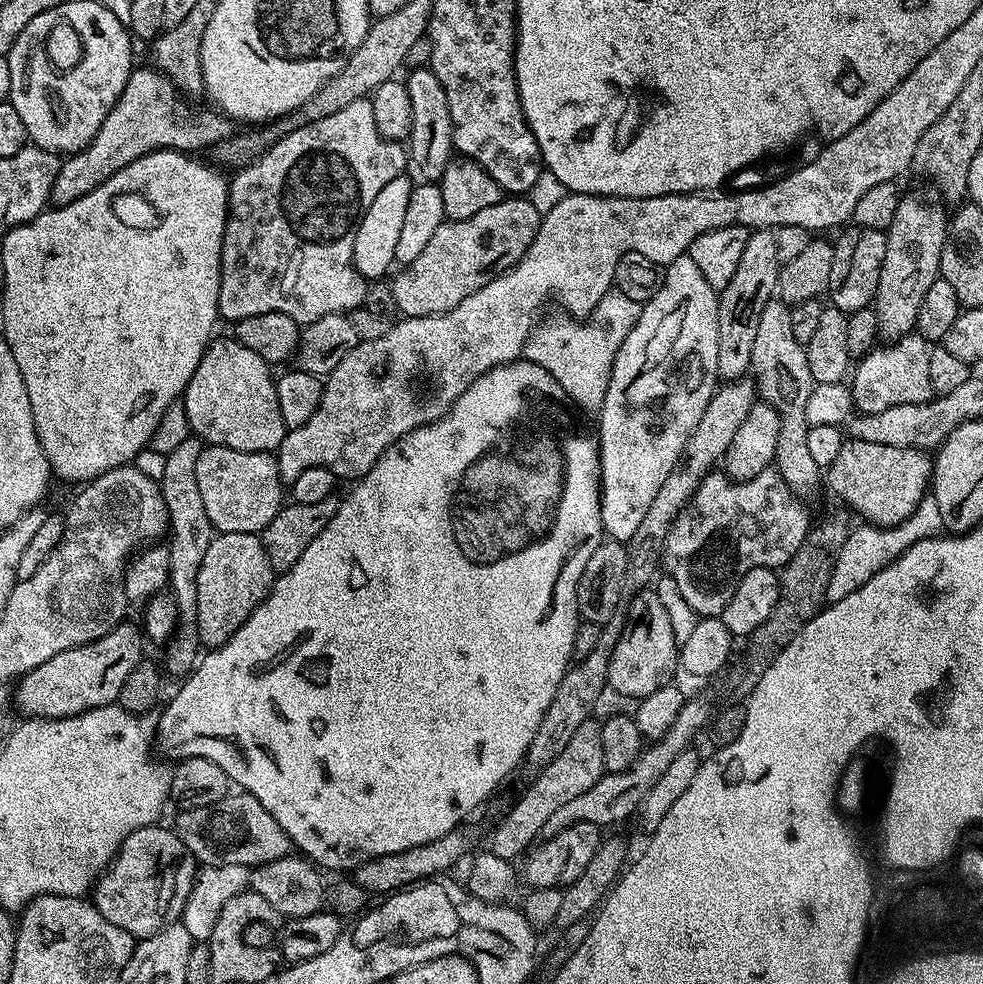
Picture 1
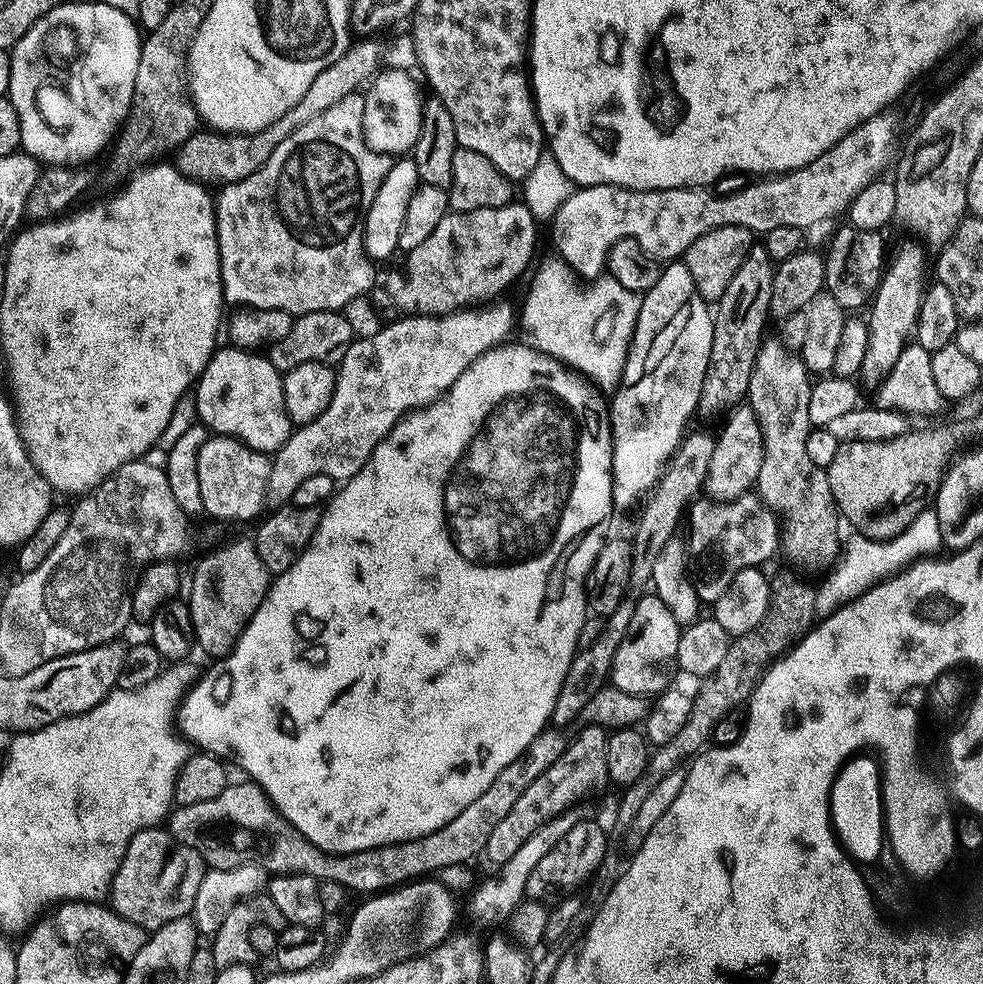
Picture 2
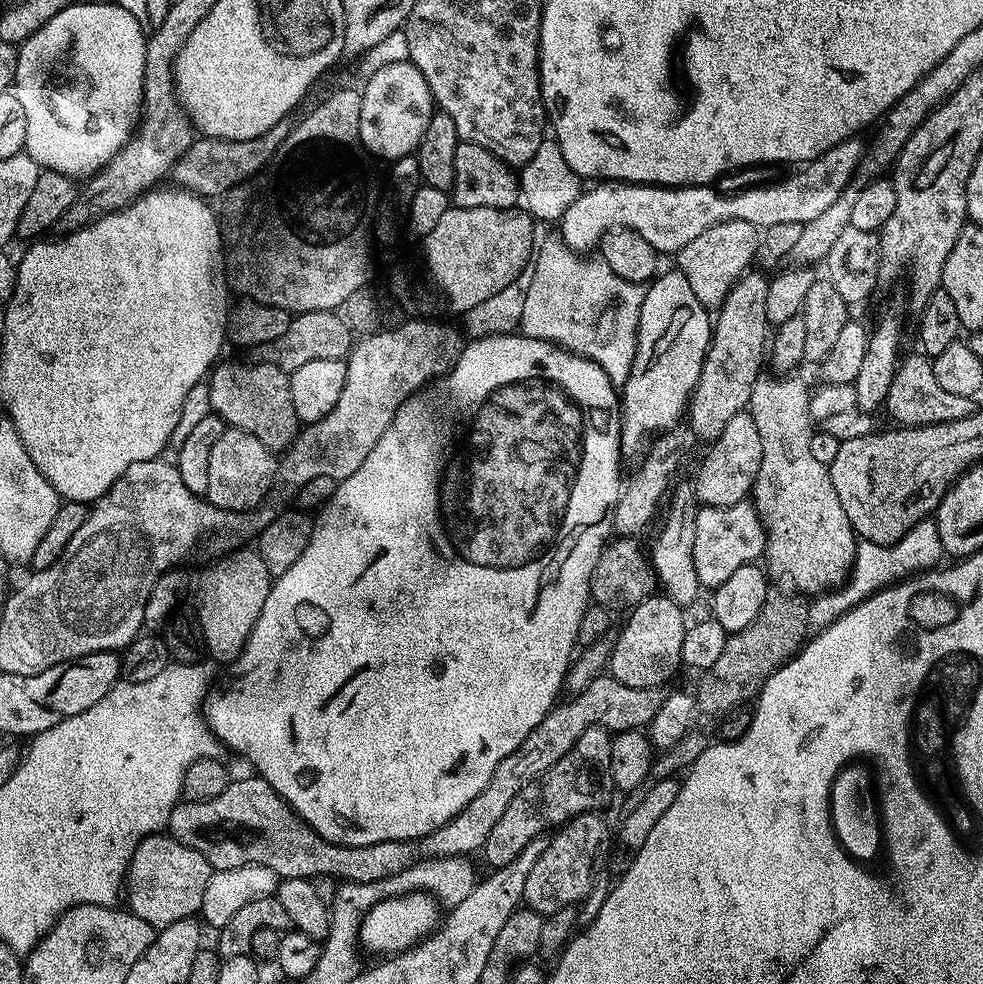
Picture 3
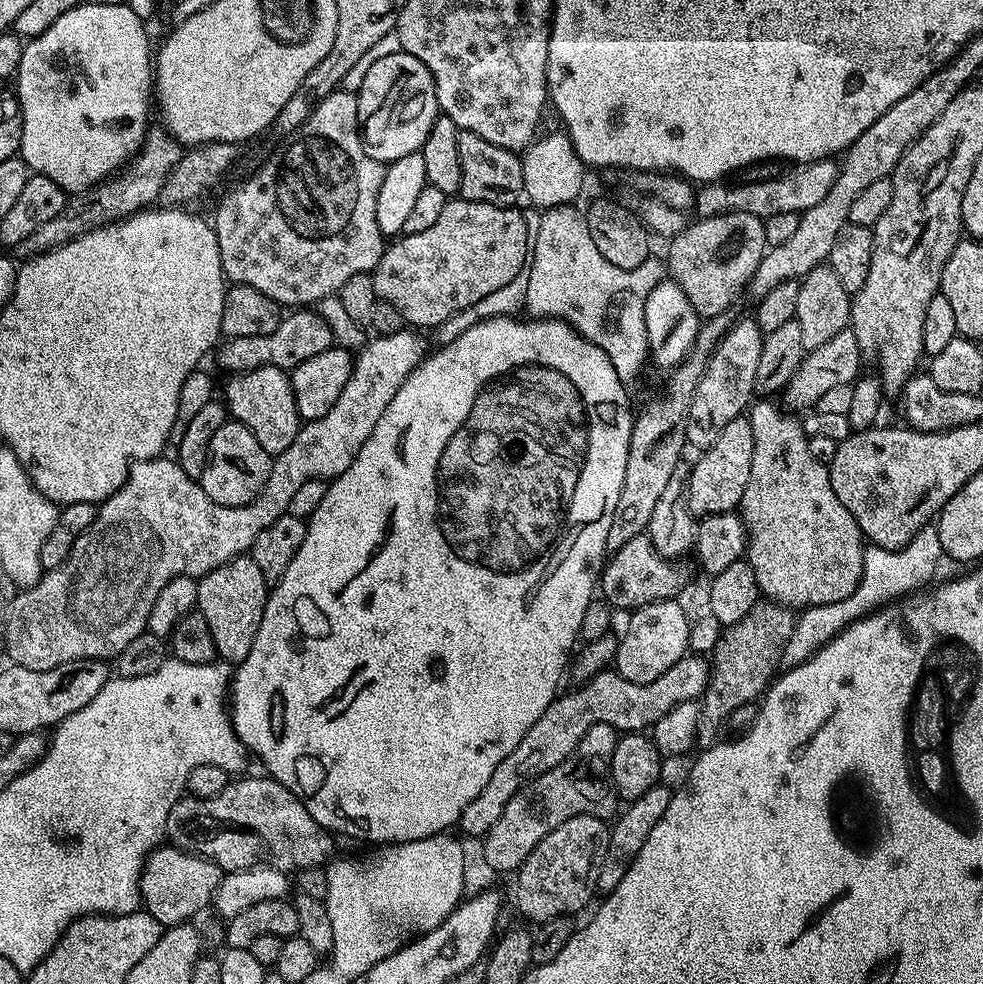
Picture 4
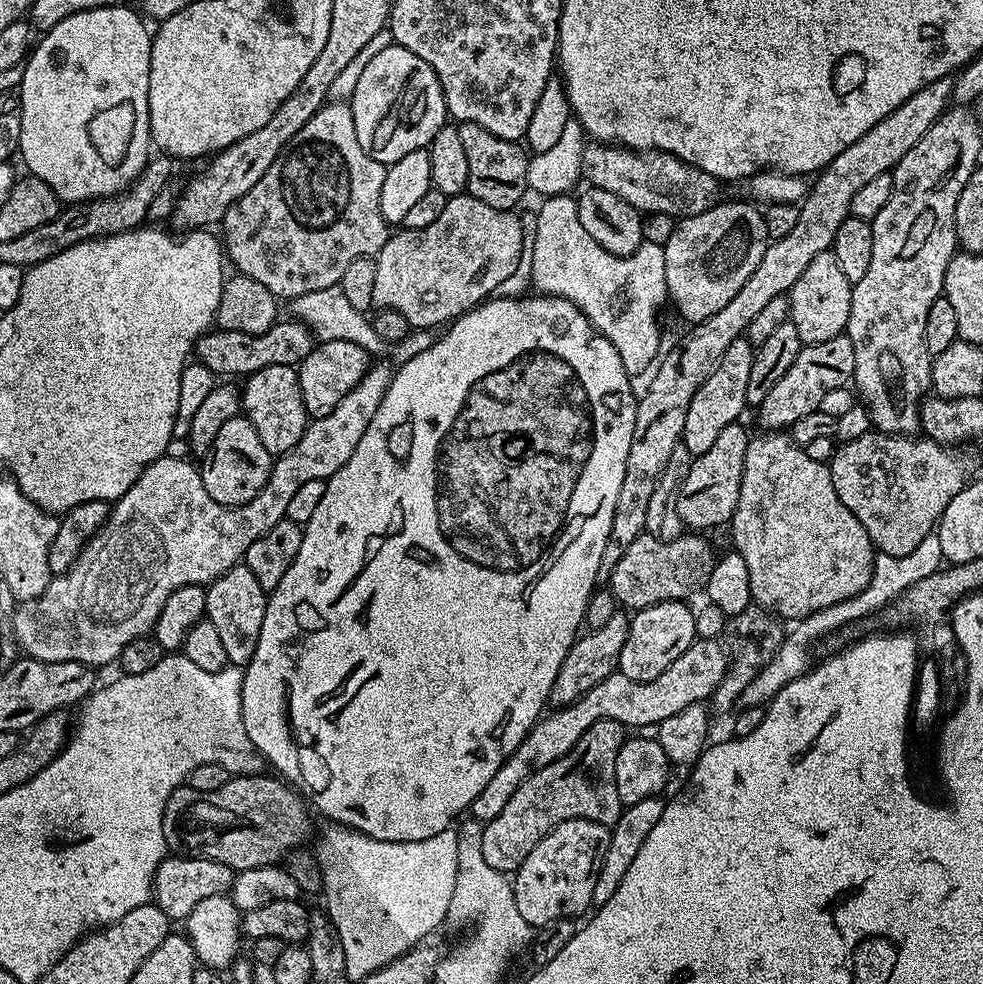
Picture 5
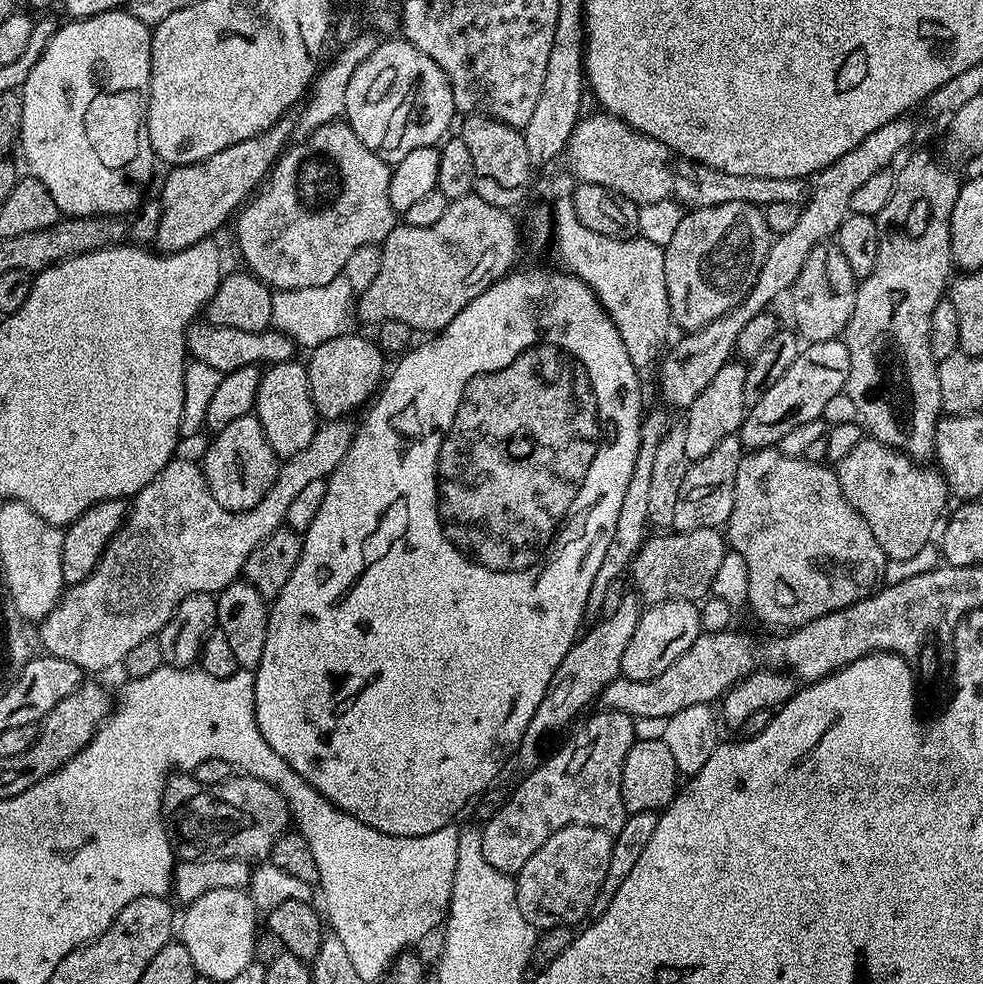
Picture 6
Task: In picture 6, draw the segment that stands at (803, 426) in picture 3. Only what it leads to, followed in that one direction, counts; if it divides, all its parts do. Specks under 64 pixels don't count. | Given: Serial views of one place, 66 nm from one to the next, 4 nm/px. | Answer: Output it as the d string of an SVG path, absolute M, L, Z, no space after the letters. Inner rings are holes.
M776 446L741 455L738 478L734 478L734 510L726 525L726 540L731 551L746 558L746 574L750 574L747 607L752 608L758 619L768 624L785 624L788 630L865 600L884 575L886 557L882 546L870 534L866 518L846 502L835 471L799 456L787 456Z

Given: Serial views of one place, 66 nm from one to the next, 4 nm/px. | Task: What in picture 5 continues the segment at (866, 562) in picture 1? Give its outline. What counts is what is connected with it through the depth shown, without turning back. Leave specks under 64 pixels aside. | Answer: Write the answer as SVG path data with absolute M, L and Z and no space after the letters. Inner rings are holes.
M933 534L922 538L910 554L901 556L891 556L885 552L876 552L874 566L872 567L872 577L866 586L854 598L846 598L846 602L838 602L834 606L826 606L826 610L818 610L809 616L803 616L801 620L795 621L785 631L784 640L776 654L769 658L762 666L760 673L752 682L747 684L746 690L742 691L738 704L740 708L764 708L770 701L776 697L778 692L790 682L794 682L800 676L804 675L810 667L812 652L812 643L819 636L828 636L831 632L836 632L839 628L844 628L847 624L852 624L855 620L860 620L863 616L868 616L871 612L886 608L893 600L897 600L903 592L910 586L922 582L922 578L930 578L930 574L939 572L945 563L942 554L942 542Z

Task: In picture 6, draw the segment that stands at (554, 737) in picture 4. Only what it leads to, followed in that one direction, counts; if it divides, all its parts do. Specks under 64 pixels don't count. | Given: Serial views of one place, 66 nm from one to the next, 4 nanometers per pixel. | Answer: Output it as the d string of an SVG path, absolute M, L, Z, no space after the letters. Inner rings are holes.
M734 631L704 632L692 643L690 650L686 650L686 654L682 654L682 658L678 658L678 662L674 662L674 666L670 666L662 674L658 674L658 678L653 680L617 678L614 682L610 682L610 686L606 686L606 690L600 695L599 703L607 710L618 710L635 719L668 719L668 717L678 714L678 710L686 710L686 706L712 704L719 701L732 685L744 680L751 672L757 671L758 668L755 642L750 637Z

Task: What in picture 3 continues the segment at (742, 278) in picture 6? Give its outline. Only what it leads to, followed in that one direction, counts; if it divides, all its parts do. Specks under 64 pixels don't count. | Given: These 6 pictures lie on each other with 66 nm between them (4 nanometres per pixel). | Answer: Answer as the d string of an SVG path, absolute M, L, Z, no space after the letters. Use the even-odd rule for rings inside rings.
M722 222L698 234L694 242L689 242L679 252L678 271L684 275L686 282L690 282L690 290L694 290L698 302L702 302L706 309L716 310L723 304L741 276L749 271L751 264L748 263L755 258L756 248L758 252L758 230L750 222Z

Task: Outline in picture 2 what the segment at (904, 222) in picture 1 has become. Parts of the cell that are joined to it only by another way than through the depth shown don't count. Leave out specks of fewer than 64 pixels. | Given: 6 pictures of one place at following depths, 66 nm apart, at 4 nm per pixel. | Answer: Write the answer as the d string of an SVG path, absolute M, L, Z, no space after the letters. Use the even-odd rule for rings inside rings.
M904 240L897 246L893 256L891 253L884 277L881 278L876 295L872 297L870 307L867 309L869 345L866 346L865 358L862 360L859 373L874 379L874 382L883 379L898 360L898 354L913 339L918 306L924 297L926 281L929 279L927 276L930 276L930 256L928 260L927 254L924 253L925 245L921 244L916 240Z

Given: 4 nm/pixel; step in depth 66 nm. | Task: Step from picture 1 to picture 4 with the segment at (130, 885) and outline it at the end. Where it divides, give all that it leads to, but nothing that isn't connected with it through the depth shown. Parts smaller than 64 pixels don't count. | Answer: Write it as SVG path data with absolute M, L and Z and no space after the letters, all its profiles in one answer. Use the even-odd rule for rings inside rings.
M157 846L144 857L144 866L140 870L140 903L143 911L155 918L162 926L182 924L191 921L204 907L213 903L220 885L222 870L210 858L197 856L195 852L185 852L175 846Z

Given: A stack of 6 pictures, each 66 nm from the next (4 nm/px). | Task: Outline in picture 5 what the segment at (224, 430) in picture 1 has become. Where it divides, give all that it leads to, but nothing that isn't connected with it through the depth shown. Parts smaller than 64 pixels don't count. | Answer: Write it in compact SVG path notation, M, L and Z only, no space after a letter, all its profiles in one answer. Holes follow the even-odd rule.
M266 366L247 377L242 384L242 412L254 430L258 430L262 446L266 446L273 458L289 452L310 423L308 411L302 402L302 390L298 386L297 369L293 366Z

